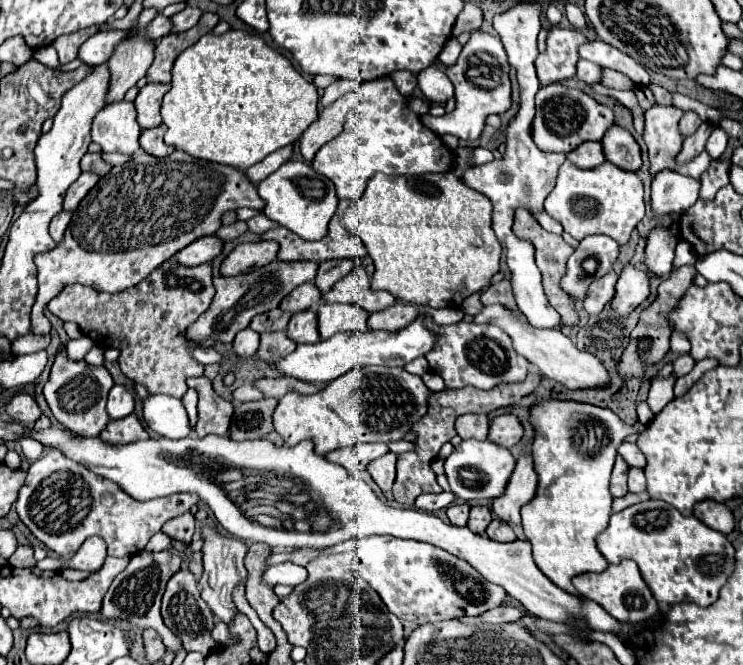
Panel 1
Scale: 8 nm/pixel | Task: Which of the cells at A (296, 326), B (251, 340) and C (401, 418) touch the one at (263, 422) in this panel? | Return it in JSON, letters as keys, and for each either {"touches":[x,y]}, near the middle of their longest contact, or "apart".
{"A":"apart","B":"apart","C":{"touches":[273,424]}}

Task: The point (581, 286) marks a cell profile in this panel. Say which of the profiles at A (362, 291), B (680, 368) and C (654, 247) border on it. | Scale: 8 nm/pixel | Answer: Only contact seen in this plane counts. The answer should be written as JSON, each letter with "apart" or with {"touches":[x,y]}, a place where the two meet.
{"A":"apart","B":"apart","C":"apart"}

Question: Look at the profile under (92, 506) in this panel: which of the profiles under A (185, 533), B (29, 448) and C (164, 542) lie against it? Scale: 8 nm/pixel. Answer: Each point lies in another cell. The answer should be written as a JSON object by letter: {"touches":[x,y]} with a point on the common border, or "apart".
{"A":{"touches":[173,518]},"B":{"touches":[39,457]},"C":{"touches":[150,537]}}

